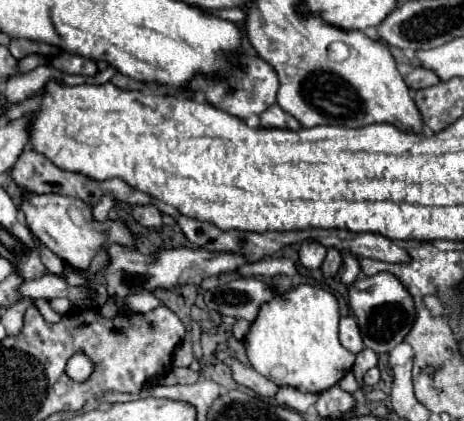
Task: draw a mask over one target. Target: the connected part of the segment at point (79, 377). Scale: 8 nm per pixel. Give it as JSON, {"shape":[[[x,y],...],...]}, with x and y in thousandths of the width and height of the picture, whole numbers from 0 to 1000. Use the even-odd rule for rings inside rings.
{"shape":[[[175,834],[157,843],[157,848],[144,857],[144,872],[140,872],[140,886],[144,886],[157,905],[166,905],[166,910],[188,905],[200,881],[205,881],[200,857]]]}

